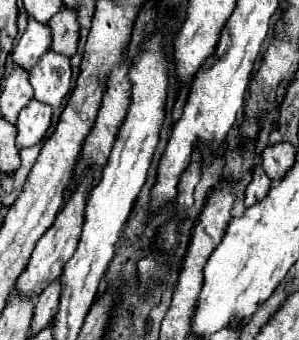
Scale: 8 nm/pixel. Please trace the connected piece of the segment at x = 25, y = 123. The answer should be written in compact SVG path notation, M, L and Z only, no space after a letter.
M32 99L28 107L20 111L16 121L18 147L34 147L42 143L50 127L50 115L52 115L52 109L48 105Z

